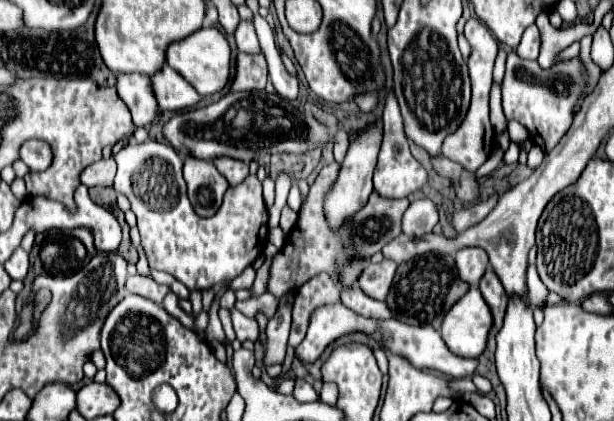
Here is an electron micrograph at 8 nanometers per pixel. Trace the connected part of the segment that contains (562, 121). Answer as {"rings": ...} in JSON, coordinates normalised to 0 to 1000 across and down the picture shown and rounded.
{"rings":[[[829,121],[826,164],[816,202],[819,266],[827,287],[842,283],[849,297],[855,297],[862,311],[862,330],[888,363],[897,359],[930,302],[933,254],[936,235],[943,235],[943,216],[950,216],[943,140],[914,145],[894,164],[881,164],[871,145],[855,145],[839,121]]]}

